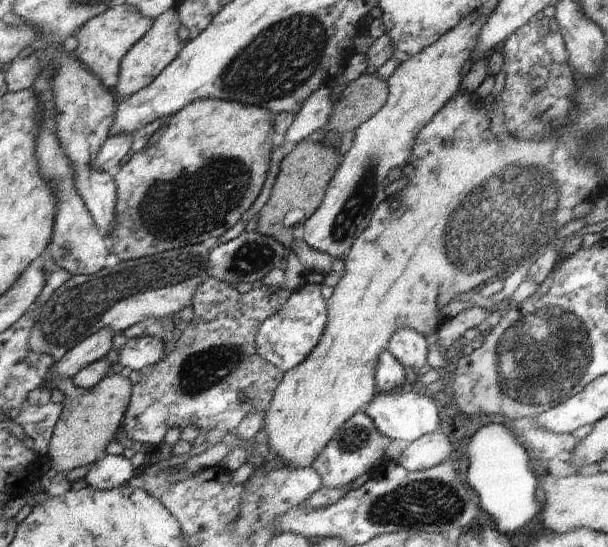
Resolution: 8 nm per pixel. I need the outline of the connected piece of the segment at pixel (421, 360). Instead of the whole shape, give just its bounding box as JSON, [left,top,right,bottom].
[388,326,429,369]

